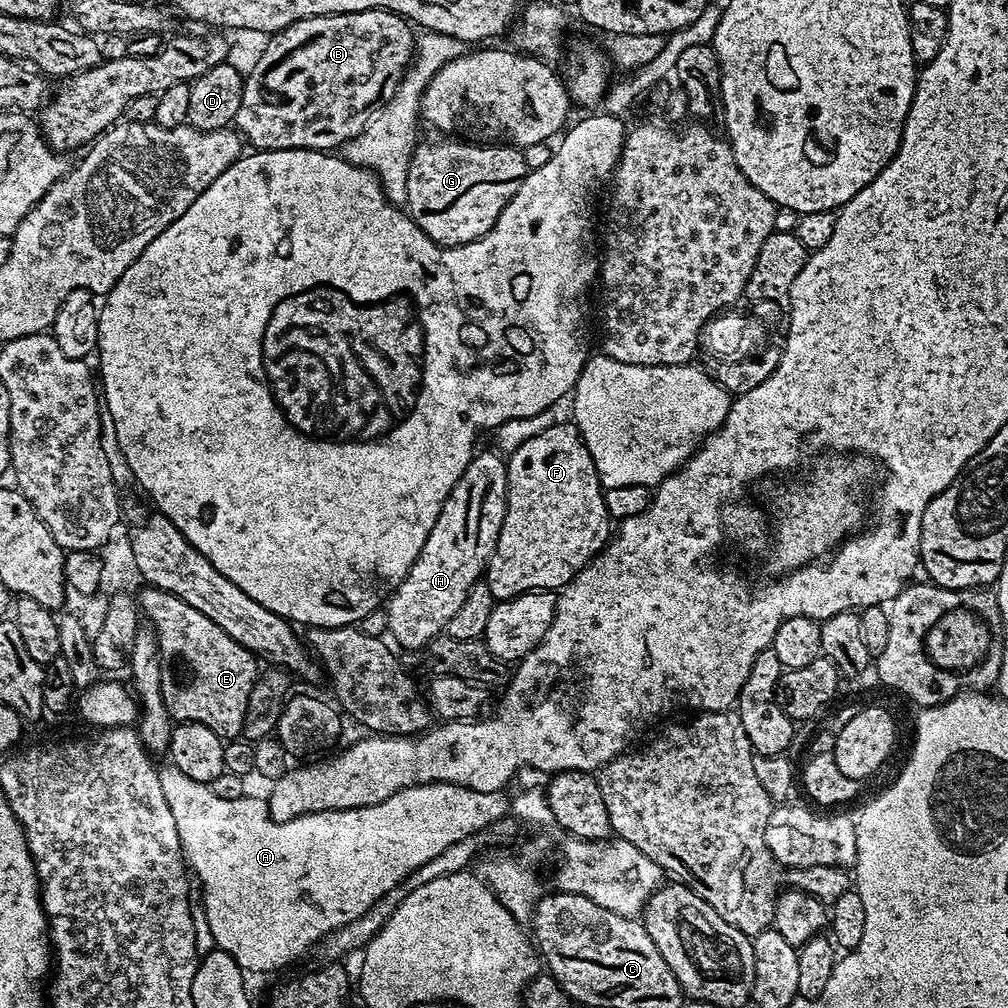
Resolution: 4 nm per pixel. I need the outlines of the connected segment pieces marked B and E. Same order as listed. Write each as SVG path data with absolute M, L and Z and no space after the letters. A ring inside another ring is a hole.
M385 8L315 16L286 26L269 39L272 41L261 50L252 73L245 75L235 131L259 151L294 149L298 144L328 144L332 150L339 149L370 122L370 114L377 112L400 85L416 50L417 37L412 32L409 21Z
M151 586L141 589L138 607L143 619L156 631L160 648L162 698L166 699L172 690L180 690L180 722L210 726L225 742L237 739L244 731L247 702L258 675L258 657L246 646L234 642L206 614L194 610L194 606L186 606L182 598ZM172 626L180 626L180 640L170 640L170 648L166 648L164 632Z

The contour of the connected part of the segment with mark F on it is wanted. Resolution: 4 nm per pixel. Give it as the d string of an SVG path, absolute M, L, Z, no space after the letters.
M575 423L555 424L550 427L550 430L542 430L542 434L534 434L534 438L530 438L530 442L518 446L518 450L510 453L506 463L508 466L508 509L504 515L502 530L498 534L496 549L486 569L486 583L490 586L490 594L494 594L497 602L521 596L524 592L542 592L563 588L602 551L610 539L610 517L604 501L605 488L600 484L598 470L594 470L594 458L590 458L590 450L586 450L586 442L582 438L582 434L577 430Z

